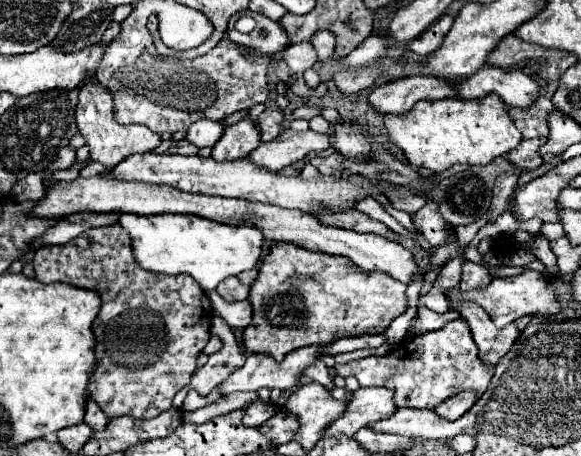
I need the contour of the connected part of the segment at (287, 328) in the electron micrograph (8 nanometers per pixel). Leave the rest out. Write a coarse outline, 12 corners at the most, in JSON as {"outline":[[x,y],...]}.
{"outline":[[276,243],[244,347],[282,361],[384,333],[406,285]]}

